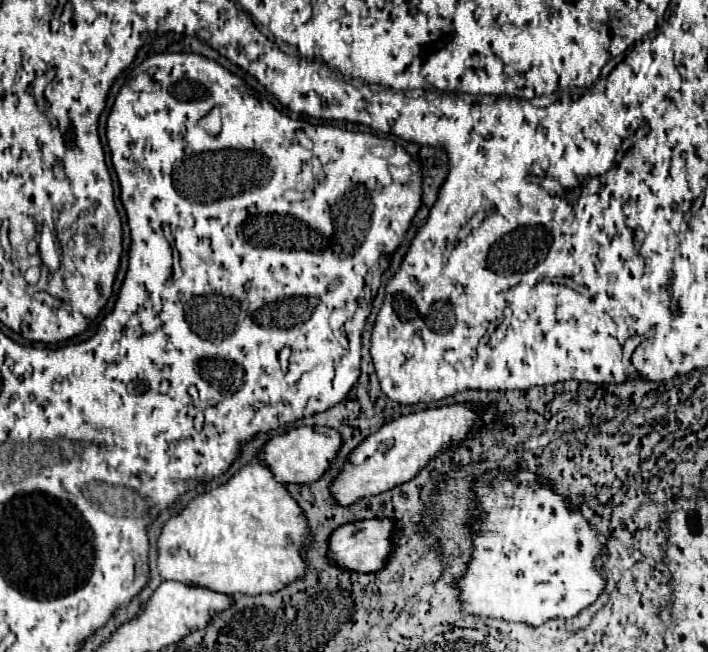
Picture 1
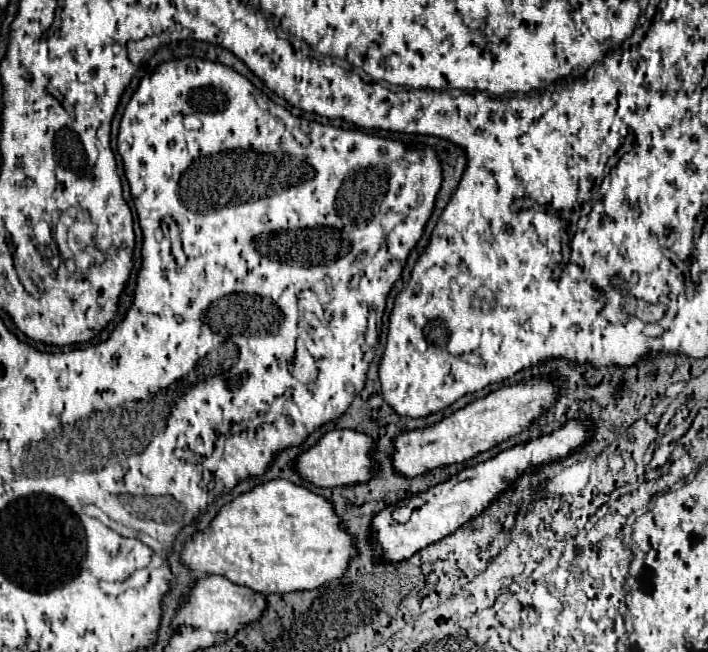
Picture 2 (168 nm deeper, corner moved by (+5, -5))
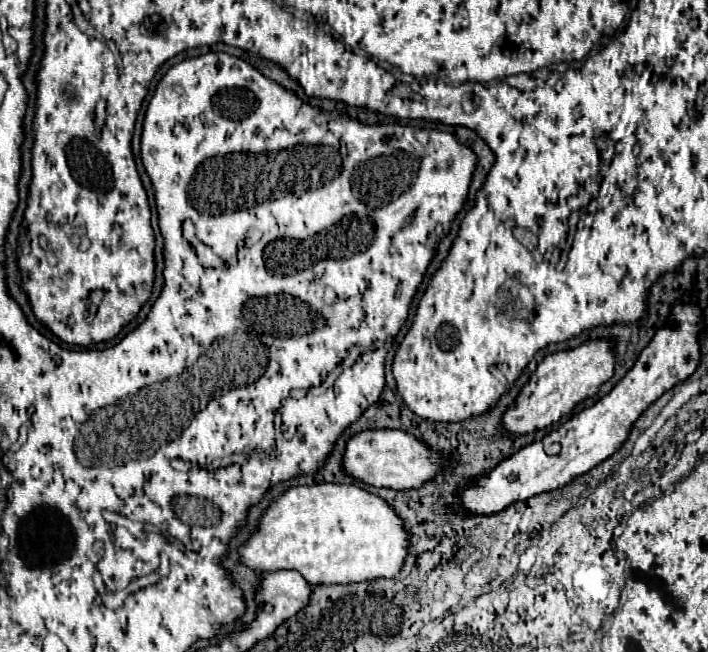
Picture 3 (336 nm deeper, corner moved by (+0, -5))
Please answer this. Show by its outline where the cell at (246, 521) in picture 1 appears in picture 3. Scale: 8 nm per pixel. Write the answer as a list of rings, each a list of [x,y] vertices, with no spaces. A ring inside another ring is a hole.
[[[355,484],[289,488],[267,508],[259,532],[239,548],[243,564],[257,572],[297,570],[309,584],[349,584],[395,578],[411,546],[411,532],[391,504]]]

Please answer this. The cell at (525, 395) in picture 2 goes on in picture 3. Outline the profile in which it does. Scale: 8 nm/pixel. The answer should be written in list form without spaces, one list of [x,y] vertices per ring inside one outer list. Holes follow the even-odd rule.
[[[609,338],[587,340],[581,346],[565,352],[549,354],[531,376],[529,384],[521,390],[515,406],[511,406],[503,416],[503,426],[511,434],[529,434],[559,422],[561,416],[571,414],[571,410],[599,392],[599,386],[613,376],[615,370],[615,342]]]

